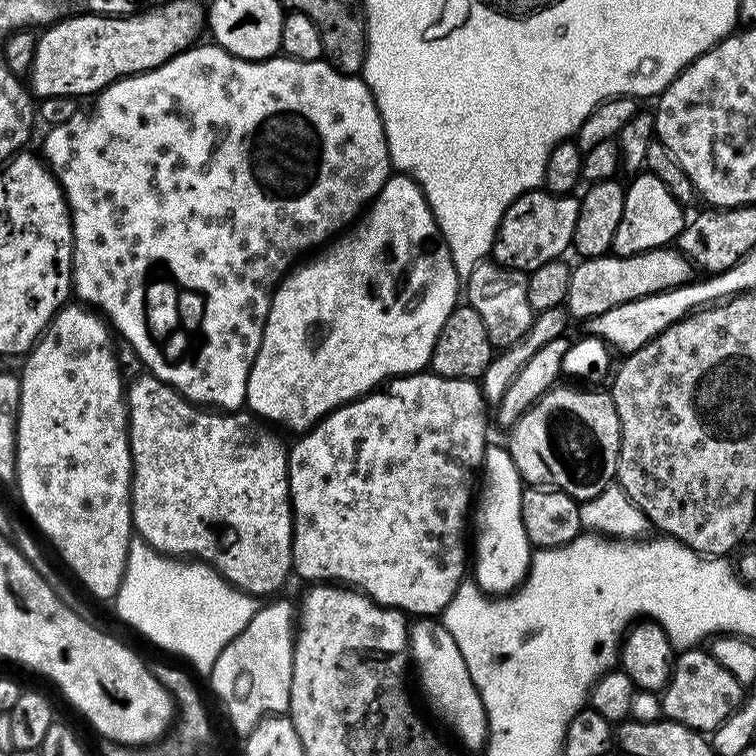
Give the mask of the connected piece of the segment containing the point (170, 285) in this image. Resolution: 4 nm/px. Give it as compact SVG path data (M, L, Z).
M207 43L202 45L201 48L196 48L197 46L189 47L188 51L171 56L162 66L152 68L149 72L140 72L137 76L124 76L120 80L115 80L113 84L109 84L103 92L95 97L94 103L96 105L92 108L92 116L81 115L62 126L47 129L48 137L44 140L42 156L52 175L55 176L56 183L64 192L64 201L68 204L72 221L72 292L75 299L85 306L91 306L117 333L120 331L128 339L129 346L136 351L136 356L142 363L152 364L156 360L154 375L157 380L169 384L171 388L175 388L176 391L197 406L211 406L216 410L240 410L245 407L248 398L248 375L252 369L252 359L260 349L264 323L272 305L272 293L275 292L276 285L280 283L285 273L293 267L292 259L299 252L304 252L307 248L314 247L315 244L321 243L320 245L323 245L333 234L339 233L345 226L351 225L365 211L366 206L371 204L372 199L380 193L382 186L388 181L393 167L392 159L388 157L388 143L386 142L380 111L374 102L372 91L368 89L368 85L359 75L339 72L337 68L333 68L323 58L310 62L287 58L243 60L237 56L231 56L229 52L225 52L222 48L217 48L215 43Z

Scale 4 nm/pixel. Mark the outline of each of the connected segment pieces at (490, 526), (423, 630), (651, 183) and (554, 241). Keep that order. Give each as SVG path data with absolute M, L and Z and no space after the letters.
M495 442L489 443L484 449L482 487L474 504L474 562L492 560L492 594L507 594L519 588L528 574L528 565L532 563L534 545L528 540L526 526L522 526L522 494L525 487L507 447L500 445L499 448Z
M420 618L415 623L410 628L410 657L420 671L420 684L425 694L444 711L445 718L452 723L466 747L483 749L488 739L488 715L470 678L470 670L466 670L458 642L454 642L450 630L446 630L439 619Z
M641 170L629 180L632 181L627 181L624 189L622 219L618 222L618 231L614 233L612 252L617 256L633 256L671 245L686 223L685 209L680 201L674 198L666 182L653 172Z
M547 190L522 194L504 211L504 216L496 231L496 240L492 244L491 259L497 265L509 270L531 270L551 260L561 259L565 255L564 251L569 251L572 248L574 222L578 222L579 209L580 196L576 194L557 196L556 193Z

